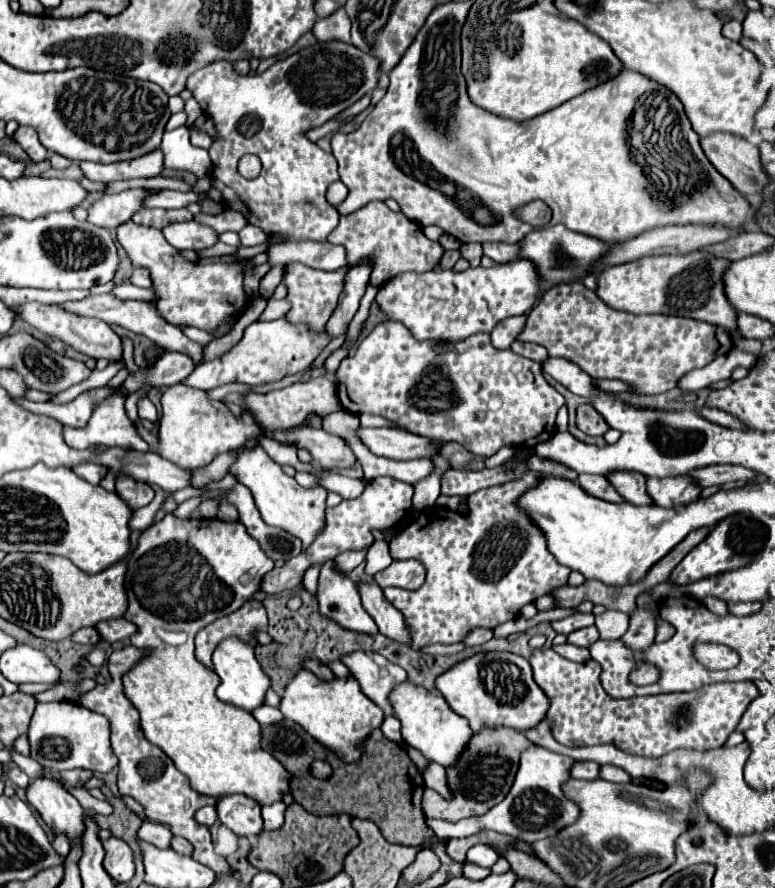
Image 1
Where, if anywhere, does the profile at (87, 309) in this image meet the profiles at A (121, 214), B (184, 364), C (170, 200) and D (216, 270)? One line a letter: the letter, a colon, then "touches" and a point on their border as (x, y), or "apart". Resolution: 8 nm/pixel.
A: apart
B: touches (182, 352)
C: apart
D: touches (163, 318)

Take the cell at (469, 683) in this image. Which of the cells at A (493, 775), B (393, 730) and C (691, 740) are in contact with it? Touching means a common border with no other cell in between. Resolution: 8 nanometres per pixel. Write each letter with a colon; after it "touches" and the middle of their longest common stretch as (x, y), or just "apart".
A: touches (500, 727)
B: apart
C: touches (540, 688)

